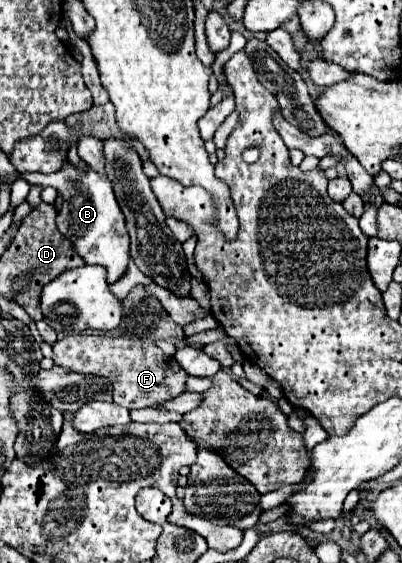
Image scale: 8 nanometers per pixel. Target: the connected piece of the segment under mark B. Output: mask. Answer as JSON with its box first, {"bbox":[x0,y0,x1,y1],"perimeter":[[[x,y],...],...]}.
{"bbox":[23,166,129,284],"perimeter":[[[63,166],[55,174],[23,174],[31,186],[53,186],[63,196],[63,208],[57,216],[57,228],[63,238],[71,240],[85,264],[97,264],[107,270],[107,282],[115,284],[129,264],[129,234],[125,228],[123,212],[115,200],[111,182],[89,168],[89,174],[81,174],[75,166]]]}

